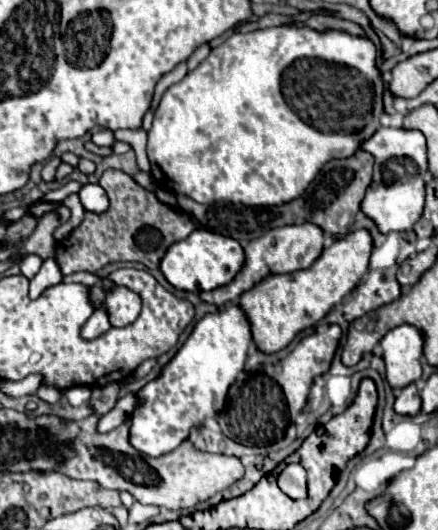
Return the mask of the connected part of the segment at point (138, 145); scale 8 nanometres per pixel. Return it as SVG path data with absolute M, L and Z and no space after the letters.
M141 128L141 130L129 130L119 129L114 132L115 139L128 143L134 150L138 168L141 168L143 172L149 172L149 160L147 160L147 152L145 152L145 146L147 146L147 132Z

